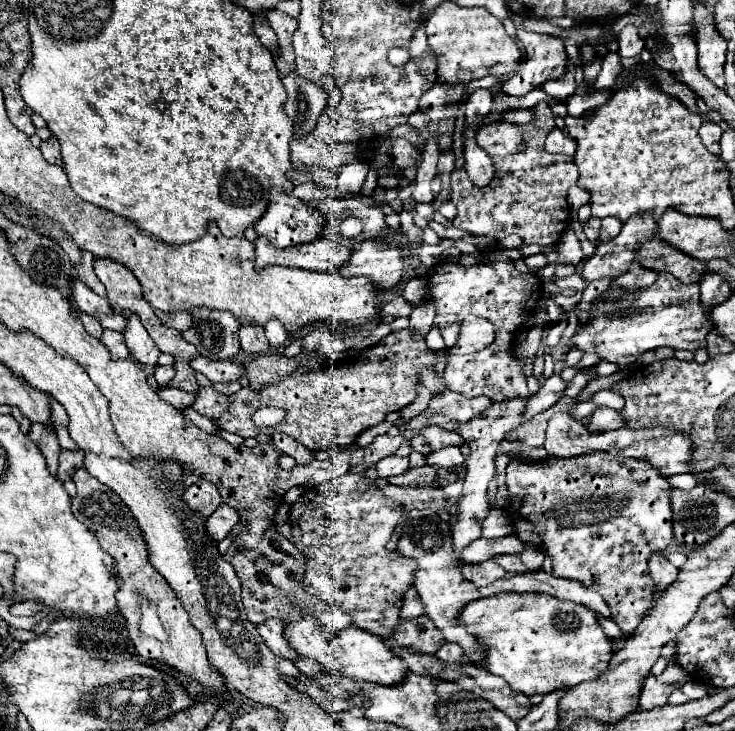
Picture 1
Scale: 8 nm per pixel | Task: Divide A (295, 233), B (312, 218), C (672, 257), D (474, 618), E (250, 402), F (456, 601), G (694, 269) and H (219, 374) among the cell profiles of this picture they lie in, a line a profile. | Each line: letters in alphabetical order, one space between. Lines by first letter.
A B
C G
D
E
F
H

